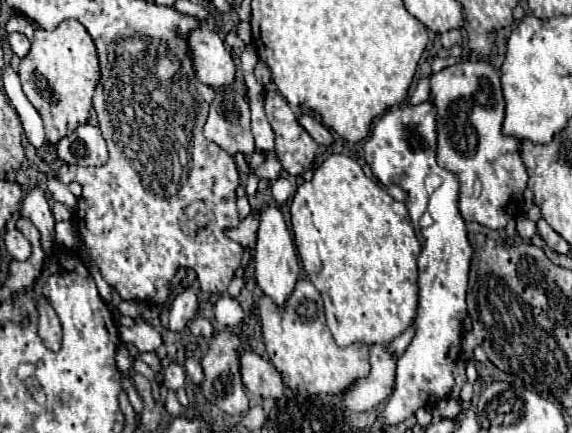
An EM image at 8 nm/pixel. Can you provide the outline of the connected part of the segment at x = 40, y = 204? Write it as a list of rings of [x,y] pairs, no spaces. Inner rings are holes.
[[[33,188],[23,198],[21,216],[29,218],[33,222],[33,226],[41,232],[43,252],[53,252],[55,250],[55,218],[51,214],[51,208],[47,204],[45,194],[39,188]]]

